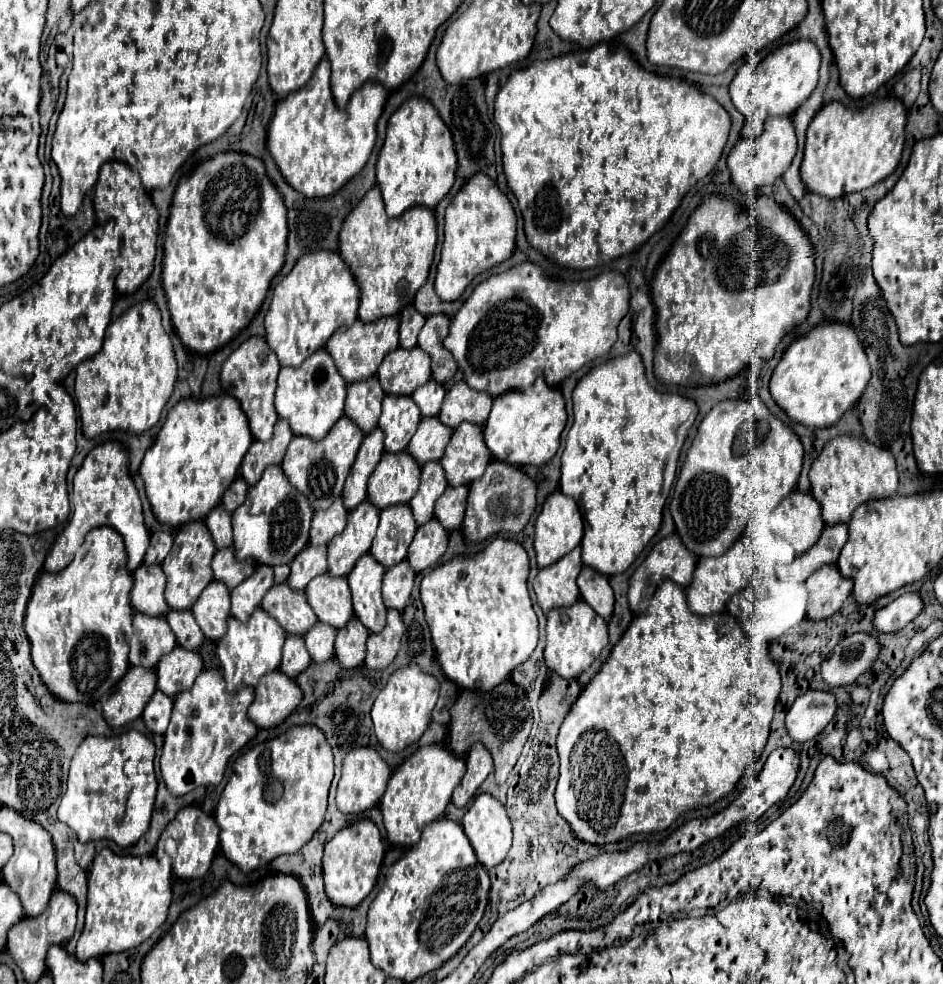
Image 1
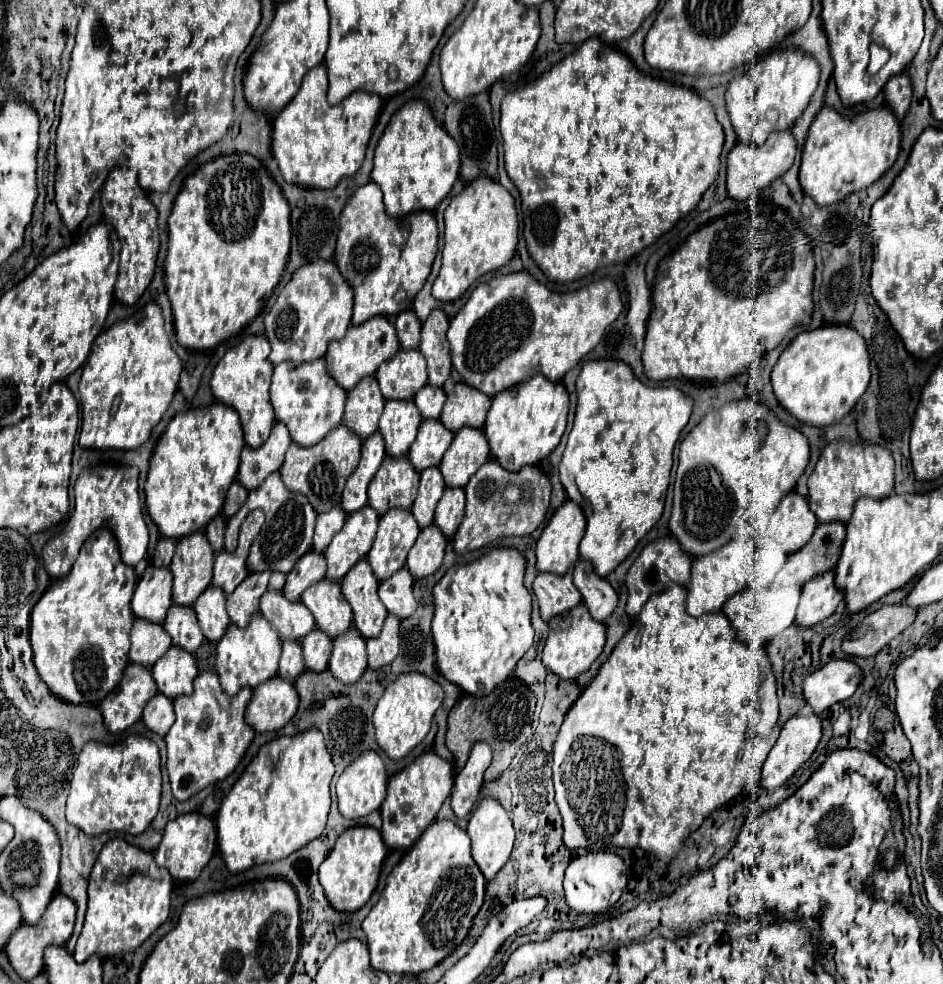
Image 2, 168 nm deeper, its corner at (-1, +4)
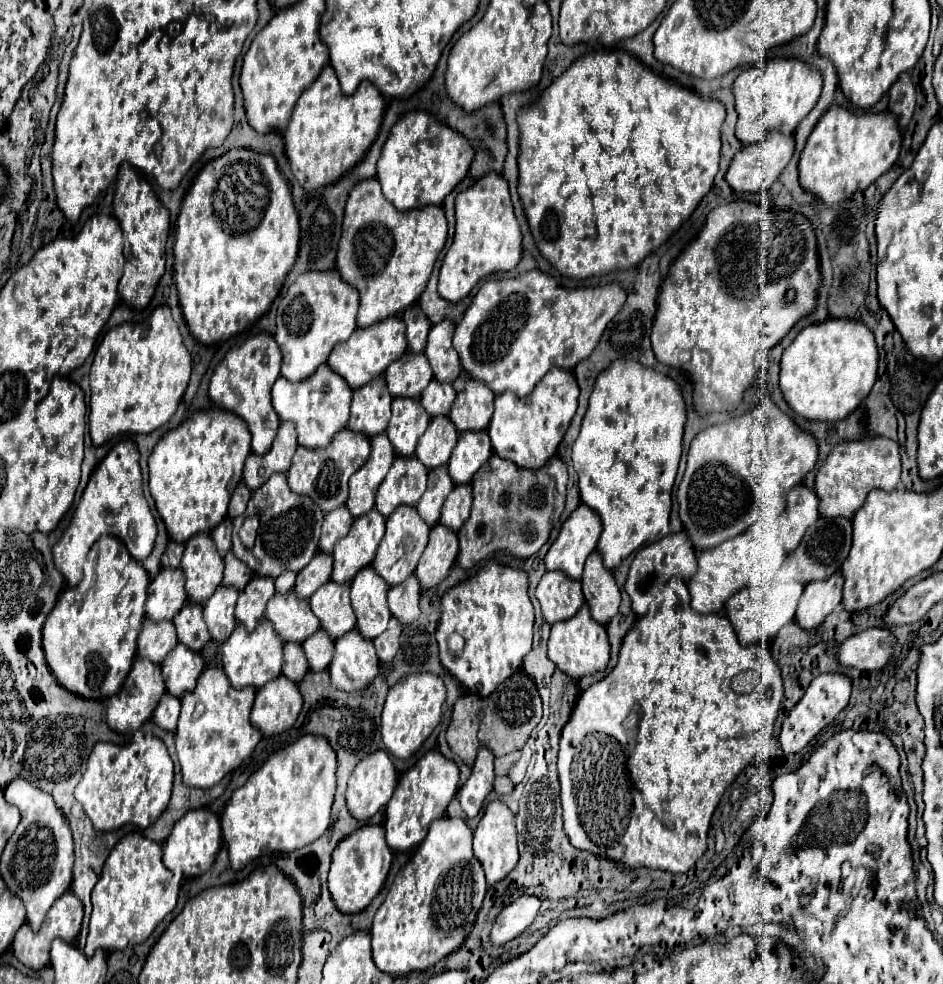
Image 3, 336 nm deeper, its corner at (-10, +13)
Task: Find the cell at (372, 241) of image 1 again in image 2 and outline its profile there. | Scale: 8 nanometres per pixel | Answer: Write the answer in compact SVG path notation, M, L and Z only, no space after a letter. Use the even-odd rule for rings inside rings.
M374 181L358 187L342 209L334 263L346 283L354 289L352 325L376 315L396 317L412 307L416 293L430 275L438 251L436 219L430 211L412 213L400 221L386 215L382 191Z

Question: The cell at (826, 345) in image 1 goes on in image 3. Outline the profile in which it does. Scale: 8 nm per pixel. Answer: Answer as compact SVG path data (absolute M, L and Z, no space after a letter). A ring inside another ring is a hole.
M829 318L803 328L781 356L779 388L787 404L807 420L837 422L849 416L877 380L879 354L873 332L861 320Z

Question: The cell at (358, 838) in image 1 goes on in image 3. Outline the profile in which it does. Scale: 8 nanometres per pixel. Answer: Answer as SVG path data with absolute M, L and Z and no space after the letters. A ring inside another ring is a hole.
M367 824L339 842L339 846L331 856L329 892L343 914L355 914L369 906L369 902L383 888L383 882L391 866L391 858L393 858L393 850L385 842L383 826L377 824Z

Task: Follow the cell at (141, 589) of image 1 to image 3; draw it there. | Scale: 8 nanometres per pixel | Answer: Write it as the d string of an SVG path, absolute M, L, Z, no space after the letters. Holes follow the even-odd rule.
M161 568L161 572L149 584L145 616L155 622L173 620L185 602L185 576L181 568Z

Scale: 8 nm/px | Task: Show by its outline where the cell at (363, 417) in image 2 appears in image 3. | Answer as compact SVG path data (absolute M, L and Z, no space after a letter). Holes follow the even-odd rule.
M375 376L363 388L353 390L349 428L365 434L367 438L383 432L391 418L391 402L393 396L387 390L385 378Z

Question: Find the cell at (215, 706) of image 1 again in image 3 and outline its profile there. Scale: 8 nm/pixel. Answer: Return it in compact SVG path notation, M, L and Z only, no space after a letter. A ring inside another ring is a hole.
M207 668L201 672L197 688L181 698L181 716L175 730L175 742L181 776L187 786L211 788L253 754L261 740L259 728L249 722L255 692L257 690L253 686L235 690L223 668Z

